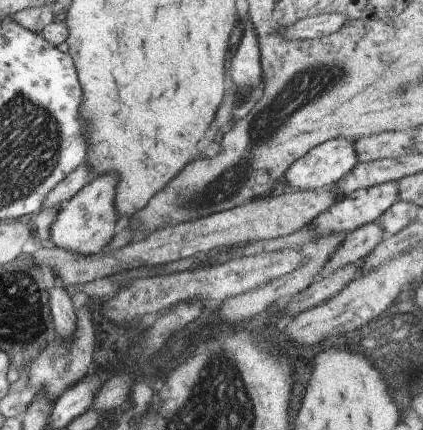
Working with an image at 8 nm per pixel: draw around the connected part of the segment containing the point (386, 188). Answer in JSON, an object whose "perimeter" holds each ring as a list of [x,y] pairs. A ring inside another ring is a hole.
{"perimeter":[[[386,182],[364,189],[357,189],[343,198],[334,200],[333,204],[325,209],[322,213],[318,213],[308,223],[308,227],[314,233],[314,240],[321,237],[338,236],[339,234],[346,234],[346,236],[354,231],[356,228],[364,224],[374,222],[378,216],[393,204],[398,201],[397,189],[394,182]]]}

